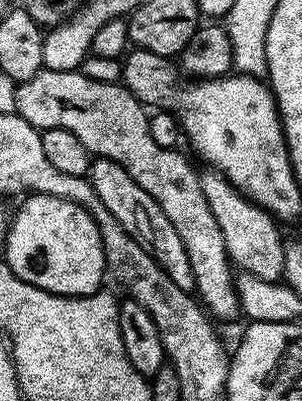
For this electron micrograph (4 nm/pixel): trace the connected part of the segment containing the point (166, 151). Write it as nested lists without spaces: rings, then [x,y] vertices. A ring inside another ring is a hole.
[[[44,68],[34,78],[21,80],[16,85],[16,115],[21,116],[30,126],[38,129],[65,128],[70,134],[75,134],[82,141],[82,146],[93,157],[101,160],[113,160],[162,206],[162,214],[170,218],[170,226],[178,230],[178,238],[182,238],[182,246],[186,246],[186,258],[190,258],[190,270],[194,274],[196,283],[194,292],[217,321],[232,320],[241,315],[240,299],[236,293],[236,281],[234,279],[234,265],[228,259],[226,242],[222,242],[222,230],[218,230],[218,218],[210,211],[210,202],[206,202],[206,194],[202,194],[200,177],[197,169],[192,169],[192,164],[176,148],[163,148],[150,138],[149,113],[145,105],[140,103],[133,92],[128,91],[123,83],[111,84],[110,82],[98,82],[94,78],[84,75],[83,71],[59,72]]]

